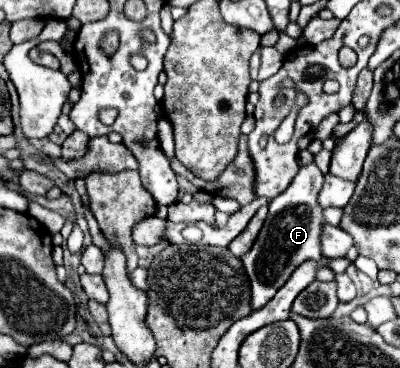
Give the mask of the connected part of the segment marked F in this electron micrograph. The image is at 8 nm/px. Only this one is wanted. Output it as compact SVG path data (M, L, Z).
M316 164L302 166L294 176L292 184L276 198L270 200L266 222L248 254L242 256L244 270L250 280L250 308L252 312L264 308L272 296L286 284L290 274L304 262L304 260L320 260L320 232L324 226L322 208L318 204L318 192L322 188L324 176L316 168Z

